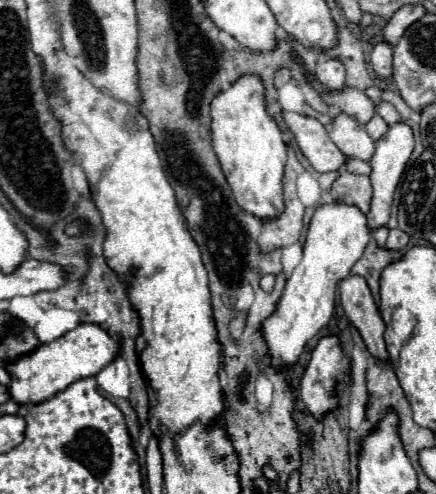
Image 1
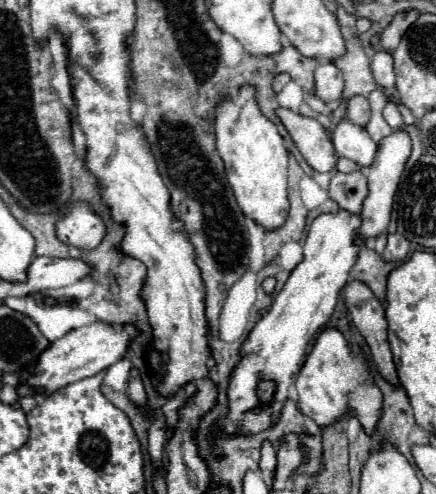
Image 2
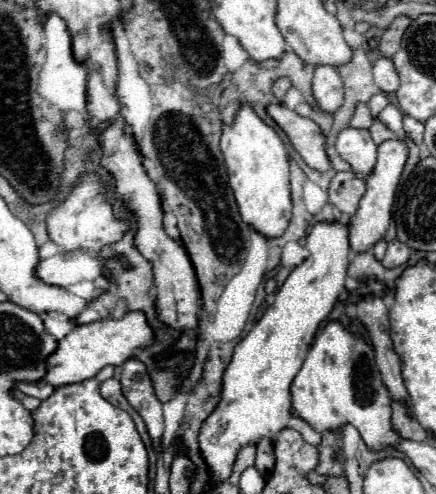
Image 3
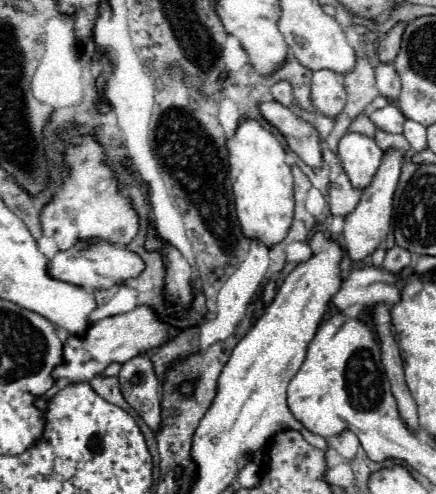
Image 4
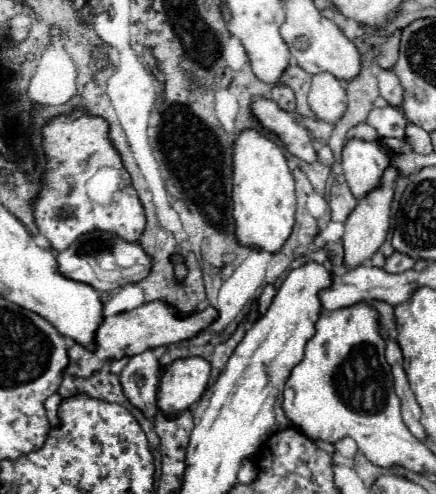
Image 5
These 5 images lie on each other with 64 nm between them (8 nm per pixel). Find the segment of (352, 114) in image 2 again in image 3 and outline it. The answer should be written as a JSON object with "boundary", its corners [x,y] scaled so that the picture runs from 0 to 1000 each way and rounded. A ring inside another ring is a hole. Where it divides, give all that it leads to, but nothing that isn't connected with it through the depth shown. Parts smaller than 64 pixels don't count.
{"boundary":[[[821,211],[817,231],[812,231],[803,255],[807,255],[807,259],[835,259],[835,263],[844,263],[844,259],[853,255],[853,247],[858,247],[858,239],[853,239],[844,215],[839,215],[839,211]]]}

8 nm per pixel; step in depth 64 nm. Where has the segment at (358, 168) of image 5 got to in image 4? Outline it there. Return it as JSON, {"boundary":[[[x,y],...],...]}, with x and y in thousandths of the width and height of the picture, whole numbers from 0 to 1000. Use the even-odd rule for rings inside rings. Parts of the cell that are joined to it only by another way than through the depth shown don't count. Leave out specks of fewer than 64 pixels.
{"boundary":[[[798,267],[780,283],[775,316],[812,381],[835,385],[872,340],[881,308],[853,279]]]}

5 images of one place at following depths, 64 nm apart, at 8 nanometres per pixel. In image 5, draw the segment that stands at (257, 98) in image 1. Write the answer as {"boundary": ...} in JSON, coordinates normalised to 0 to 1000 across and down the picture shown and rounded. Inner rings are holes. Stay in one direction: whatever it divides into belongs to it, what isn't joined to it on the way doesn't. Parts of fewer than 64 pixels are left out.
{"boundary":[[[560,263],[534,291],[534,439],[550,498],[638,510],[674,462],[674,360],[651,308],[592,263]]]}

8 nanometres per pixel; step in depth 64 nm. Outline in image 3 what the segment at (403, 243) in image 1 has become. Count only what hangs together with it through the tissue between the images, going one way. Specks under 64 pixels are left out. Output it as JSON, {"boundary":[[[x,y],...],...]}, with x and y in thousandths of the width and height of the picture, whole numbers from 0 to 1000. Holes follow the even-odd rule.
{"boundary":[[[899,486],[890,494],[890,506],[885,506],[885,518],[876,526],[876,538],[885,543],[908,543],[908,538],[922,538],[940,526],[940,502],[931,494],[922,494],[917,486]]]}

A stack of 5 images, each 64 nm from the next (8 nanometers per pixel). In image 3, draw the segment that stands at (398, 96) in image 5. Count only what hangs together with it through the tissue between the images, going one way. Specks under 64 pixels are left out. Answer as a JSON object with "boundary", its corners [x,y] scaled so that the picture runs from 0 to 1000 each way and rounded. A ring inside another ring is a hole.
{"boundary":[[[872,113],[862,126],[858,126],[858,162],[862,162],[862,174],[885,186],[885,190],[904,190],[917,174],[917,162],[913,162],[913,150],[908,150],[908,138],[899,130],[894,117],[881,117]]]}

